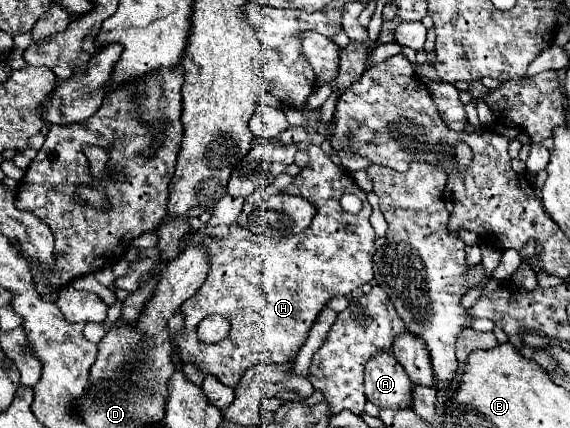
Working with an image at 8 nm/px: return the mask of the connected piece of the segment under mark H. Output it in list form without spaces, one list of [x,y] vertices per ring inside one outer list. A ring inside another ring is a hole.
[[[311,144],[307,154],[311,158],[309,166],[285,190],[285,194],[297,194],[315,202],[317,214],[307,230],[283,238],[255,236],[235,222],[229,226],[227,236],[203,240],[211,258],[211,270],[201,288],[183,302],[185,328],[175,334],[173,342],[183,364],[195,364],[203,374],[219,378],[229,388],[235,388],[245,370],[259,362],[281,364],[293,354],[297,356],[325,304],[333,296],[351,294],[373,278],[377,234],[369,224],[371,206],[365,192],[319,146]],[[347,192],[361,198],[363,208],[359,214],[349,214],[341,208],[339,200]],[[349,224],[353,224],[353,232],[347,230]],[[209,314],[219,314],[231,324],[227,338],[217,344],[205,344],[197,338],[197,326]]]

